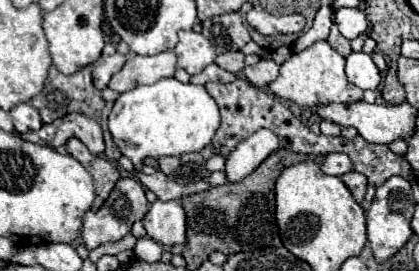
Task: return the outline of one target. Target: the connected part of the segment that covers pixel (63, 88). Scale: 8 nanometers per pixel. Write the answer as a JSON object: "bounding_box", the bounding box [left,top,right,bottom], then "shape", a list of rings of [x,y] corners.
{"bounding_box":[30,65,122,161],"shape":[[[52,65],[50,71],[48,71],[48,79],[46,79],[46,85],[44,85],[42,93],[36,95],[30,103],[32,103],[34,109],[38,109],[38,113],[40,113],[40,117],[42,117],[44,123],[50,123],[50,121],[54,121],[54,119],[58,119],[58,117],[64,117],[64,115],[70,115],[70,113],[82,113],[82,115],[86,115],[86,117],[98,121],[100,127],[102,127],[102,131],[104,131],[106,157],[108,157],[110,161],[118,161],[118,159],[120,159],[122,153],[120,153],[120,149],[114,145],[114,139],[112,139],[112,135],[110,135],[110,131],[108,131],[108,115],[110,115],[112,103],[104,101],[102,95],[100,95],[100,91],[94,89],[92,65],[82,67],[82,69],[80,69],[78,73],[74,73],[74,75],[62,75],[62,73]]]}

